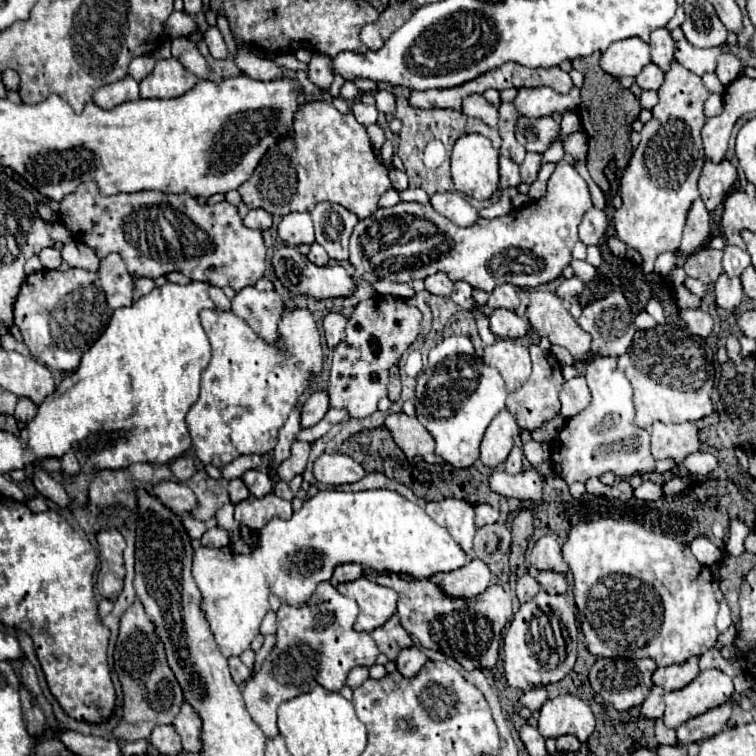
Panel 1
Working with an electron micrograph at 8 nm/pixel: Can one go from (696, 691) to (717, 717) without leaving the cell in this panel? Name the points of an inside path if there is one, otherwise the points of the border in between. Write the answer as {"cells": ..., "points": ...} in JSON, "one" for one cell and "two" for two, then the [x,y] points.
{"cells":"two","points":[[676,729],[682,726],[684,722],[731,701]]}

